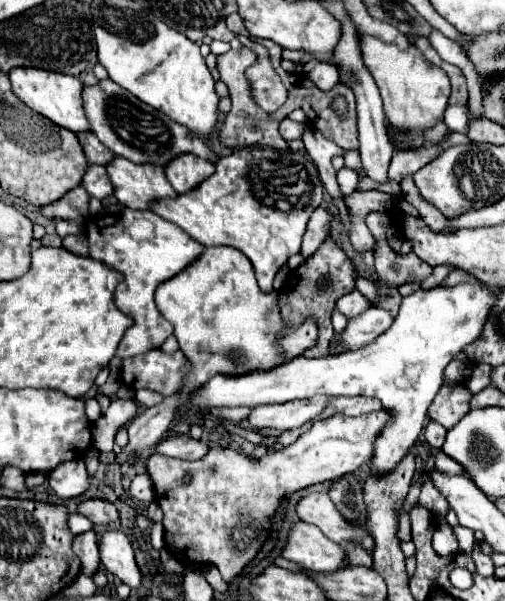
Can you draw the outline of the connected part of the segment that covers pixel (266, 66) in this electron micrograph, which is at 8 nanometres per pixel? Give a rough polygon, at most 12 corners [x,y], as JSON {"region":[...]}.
{"region":[[246,44],[258,60],[246,70],[252,94],[266,112],[286,102],[268,50]]}

